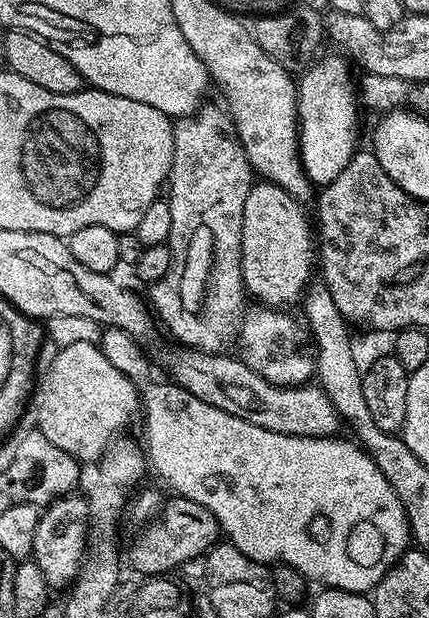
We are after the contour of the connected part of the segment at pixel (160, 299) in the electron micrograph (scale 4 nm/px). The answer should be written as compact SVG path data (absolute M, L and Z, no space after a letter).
M203 105L197 112L185 118L179 118L174 122L174 151L172 152L172 168L168 179L168 201L172 208L172 232L170 233L170 267L168 272L160 280L156 280L150 287L150 298L148 294L148 305L157 321L166 325L166 330L171 334L173 341L179 347L191 350L202 350L205 354L221 354L227 349L229 342L233 343L237 339L239 330L242 329L242 319L244 317L244 307L248 302L242 285L242 225L244 224L244 200L248 200L250 187L256 181L256 175L251 167L250 161L246 158L246 153L242 147L242 141L238 139L238 134L234 130L233 121L221 105Z

